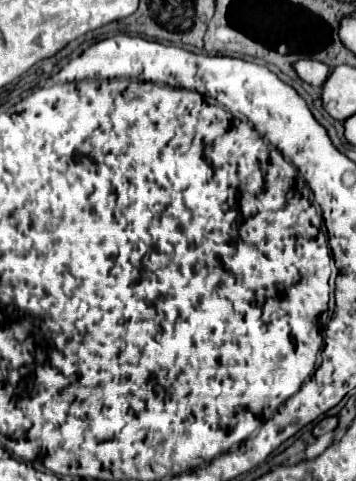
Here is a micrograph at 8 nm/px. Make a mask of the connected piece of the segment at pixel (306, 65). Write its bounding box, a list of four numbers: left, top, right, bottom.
[294,60,330,90]

